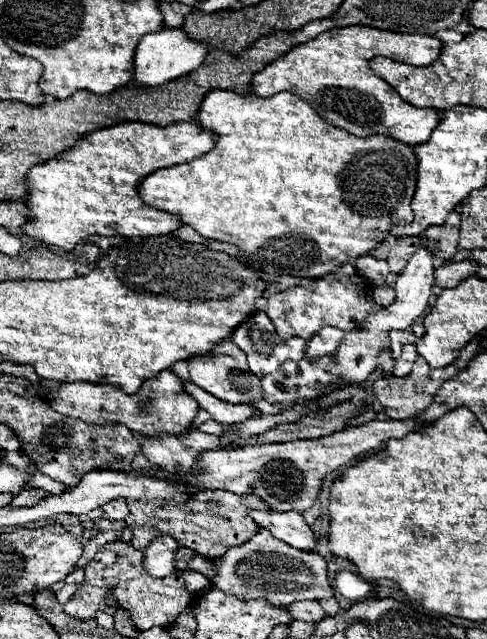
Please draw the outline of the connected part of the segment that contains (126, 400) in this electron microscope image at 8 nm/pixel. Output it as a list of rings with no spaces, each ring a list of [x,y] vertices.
[[[161,370],[157,376],[147,378],[135,394],[125,394],[113,384],[93,384],[79,380],[73,384],[63,384],[57,392],[49,392],[47,398],[51,406],[65,416],[79,418],[89,424],[121,422],[129,430],[145,436],[155,436],[157,432],[185,434],[199,410],[199,404],[185,392],[181,378],[171,370]]]

